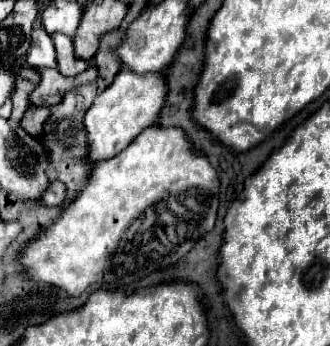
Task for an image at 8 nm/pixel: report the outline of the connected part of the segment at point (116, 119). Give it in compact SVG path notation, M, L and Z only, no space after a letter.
M122 69L110 83L110 87L106 87L94 99L94 103L84 115L84 127L88 133L88 149L84 159L90 163L94 161L98 163L104 159L112 159L120 151L124 151L140 131L158 121L158 113L164 105L164 93L166 83L162 81L162 75L158 73L138 75L130 73L128 69Z

